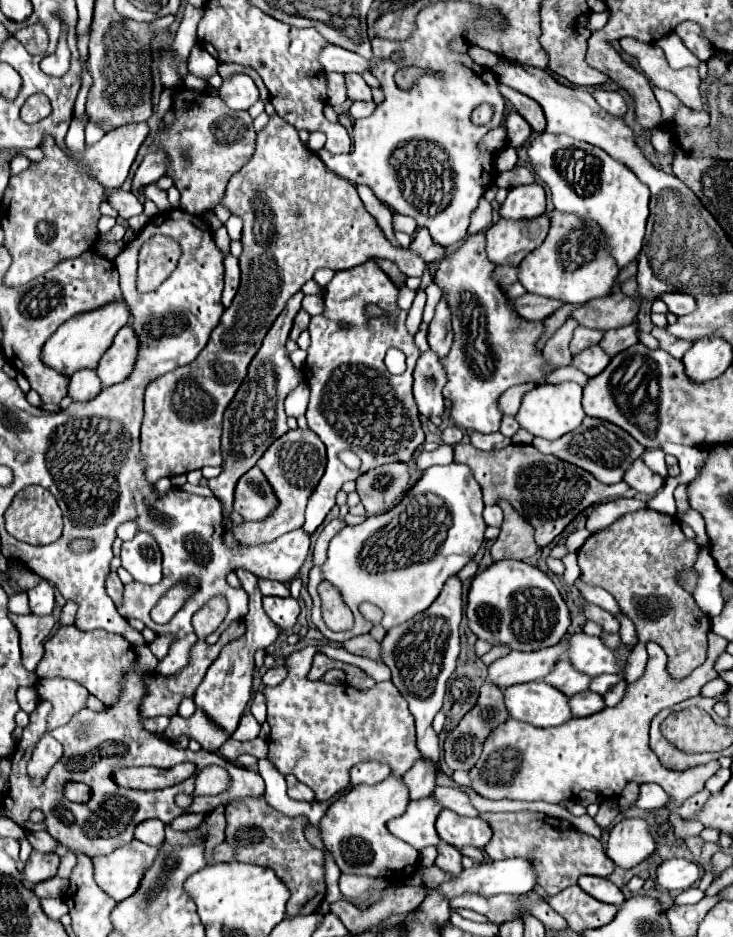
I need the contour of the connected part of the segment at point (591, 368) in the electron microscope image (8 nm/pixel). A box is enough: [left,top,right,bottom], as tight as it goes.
[572,346,610,378]

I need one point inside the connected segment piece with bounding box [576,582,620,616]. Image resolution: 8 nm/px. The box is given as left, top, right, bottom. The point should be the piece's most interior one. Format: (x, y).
(595, 595)

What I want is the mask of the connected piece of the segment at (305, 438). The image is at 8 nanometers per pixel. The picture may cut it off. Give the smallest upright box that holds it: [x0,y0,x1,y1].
[232,428,326,546]

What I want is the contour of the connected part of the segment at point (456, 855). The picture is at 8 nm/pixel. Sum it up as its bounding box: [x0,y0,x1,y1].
[436,842,462,876]

